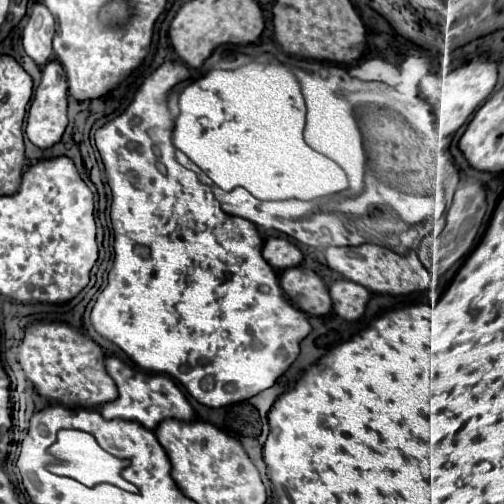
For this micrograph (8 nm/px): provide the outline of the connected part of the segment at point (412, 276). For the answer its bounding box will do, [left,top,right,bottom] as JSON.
[325,242,429,296]

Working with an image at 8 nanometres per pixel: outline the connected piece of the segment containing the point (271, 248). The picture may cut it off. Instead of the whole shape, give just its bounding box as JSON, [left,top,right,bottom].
[263,238,303,270]

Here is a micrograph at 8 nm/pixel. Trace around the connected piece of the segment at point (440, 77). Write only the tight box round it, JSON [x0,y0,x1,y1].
[421,60,497,136]

